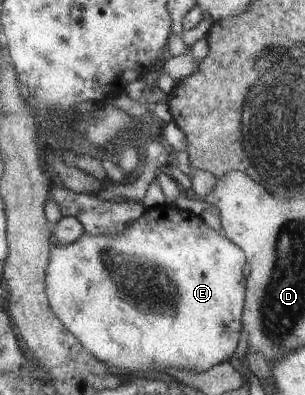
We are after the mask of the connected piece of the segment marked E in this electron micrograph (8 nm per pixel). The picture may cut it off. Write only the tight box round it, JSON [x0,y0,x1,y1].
[45,205,247,373]

